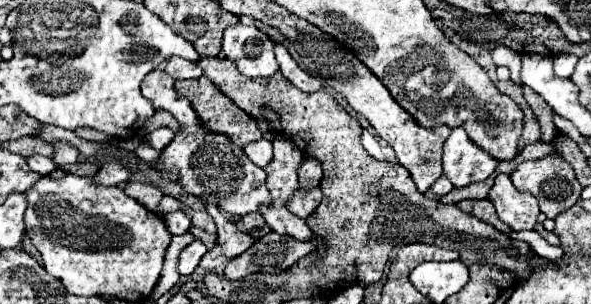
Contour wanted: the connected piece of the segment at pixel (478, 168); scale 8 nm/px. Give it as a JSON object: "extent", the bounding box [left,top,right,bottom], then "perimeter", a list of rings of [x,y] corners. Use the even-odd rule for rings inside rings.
{"extent":[443,127,497,187],"perimeter":[[[455,127],[443,145],[443,173],[455,187],[485,181],[497,163],[467,137],[463,127]]]}

